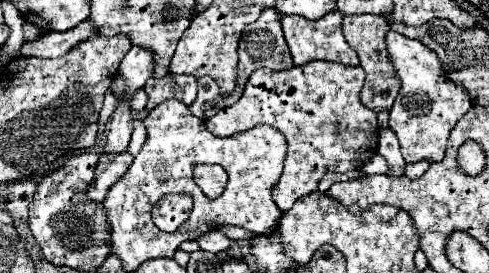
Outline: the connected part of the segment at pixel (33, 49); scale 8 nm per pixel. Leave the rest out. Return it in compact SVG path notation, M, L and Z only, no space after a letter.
M84 20L76 28L68 32L50 32L38 38L38 42L30 42L30 46L22 46L22 56L40 56L40 58L58 58L70 52L78 42L96 36L98 30L94 28L92 20Z

